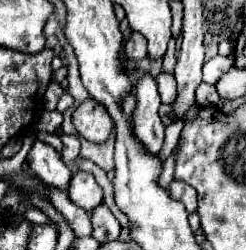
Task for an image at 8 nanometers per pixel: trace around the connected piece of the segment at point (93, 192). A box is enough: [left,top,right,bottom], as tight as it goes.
[68,172,102,210]

